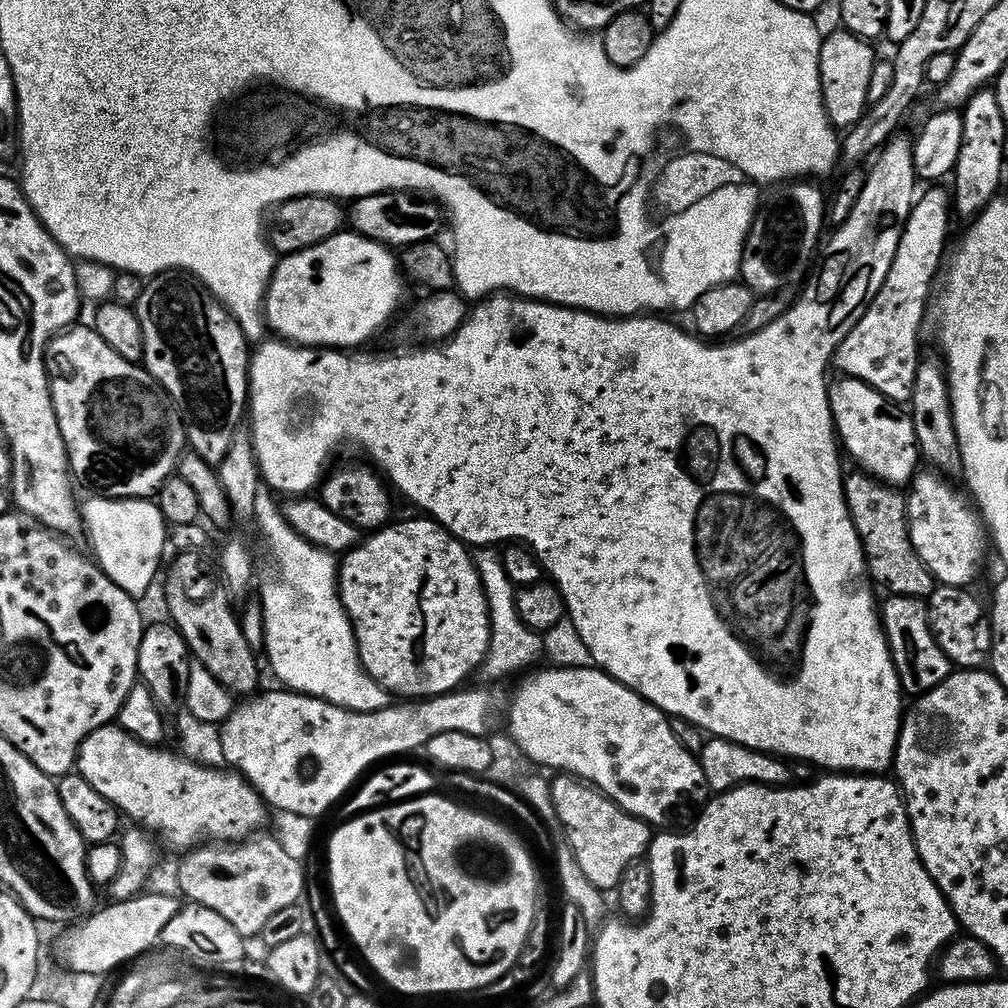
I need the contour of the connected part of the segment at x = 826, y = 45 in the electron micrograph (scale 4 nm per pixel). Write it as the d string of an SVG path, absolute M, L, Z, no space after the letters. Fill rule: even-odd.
M843 30L832 32L829 36L827 33L821 39L820 92L828 121L837 130L848 130L852 125L860 123L869 107L867 87L870 85L871 71L878 59L878 53L872 48L875 47L869 41Z

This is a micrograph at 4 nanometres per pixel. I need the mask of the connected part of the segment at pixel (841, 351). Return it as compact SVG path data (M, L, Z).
M944 186L925 187L928 189L917 195L898 238L894 262L890 262L890 270L878 294L874 294L862 318L858 318L850 334L846 334L836 348L834 364L843 375L864 380L889 398L895 397L896 384L904 380L905 385L911 386L914 382L924 307L928 304L928 295L934 292L932 279L936 271L938 276L945 259L944 243L948 240L948 219L954 216L954 200L949 189L947 192L940 187Z

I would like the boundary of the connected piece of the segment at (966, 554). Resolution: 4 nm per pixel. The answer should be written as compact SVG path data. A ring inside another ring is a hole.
M917 471L910 484L913 492L906 496L912 549L940 584L971 585L984 560L985 525L963 491L951 488L943 475L927 471Z

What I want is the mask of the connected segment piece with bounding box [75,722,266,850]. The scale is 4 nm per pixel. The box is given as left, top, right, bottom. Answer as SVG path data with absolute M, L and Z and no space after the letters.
M109 722L84 736L76 755L75 771L86 778L86 782L90 782L90 786L94 786L94 790L98 790L98 794L109 800L127 819L129 816L132 822L149 833L161 832L179 850L191 849L199 841L196 840L199 836L206 835L218 836L222 842L236 842L247 837L255 829L252 828L255 824L263 822L265 801L243 775L232 770L219 772L219 767L205 766L187 755L179 755L167 752L164 746L144 744L123 728Z

